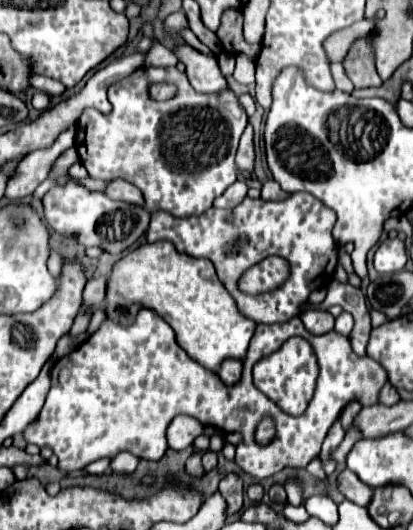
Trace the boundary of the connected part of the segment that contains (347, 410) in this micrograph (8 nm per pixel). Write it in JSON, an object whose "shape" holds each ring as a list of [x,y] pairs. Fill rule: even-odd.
{"shape":[[[354,401],[354,403],[348,403],[348,405],[344,407],[344,411],[342,411],[342,415],[340,415],[340,423],[342,423],[344,431],[348,431],[348,429],[354,425],[354,419],[356,419],[358,411],[360,411],[360,405],[358,405],[356,401]]]}

